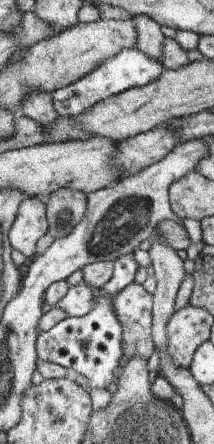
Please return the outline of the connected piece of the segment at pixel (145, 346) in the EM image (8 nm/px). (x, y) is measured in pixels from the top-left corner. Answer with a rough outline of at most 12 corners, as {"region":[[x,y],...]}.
{"region":[[131,282],[115,295],[125,359],[153,353],[151,295]]}

